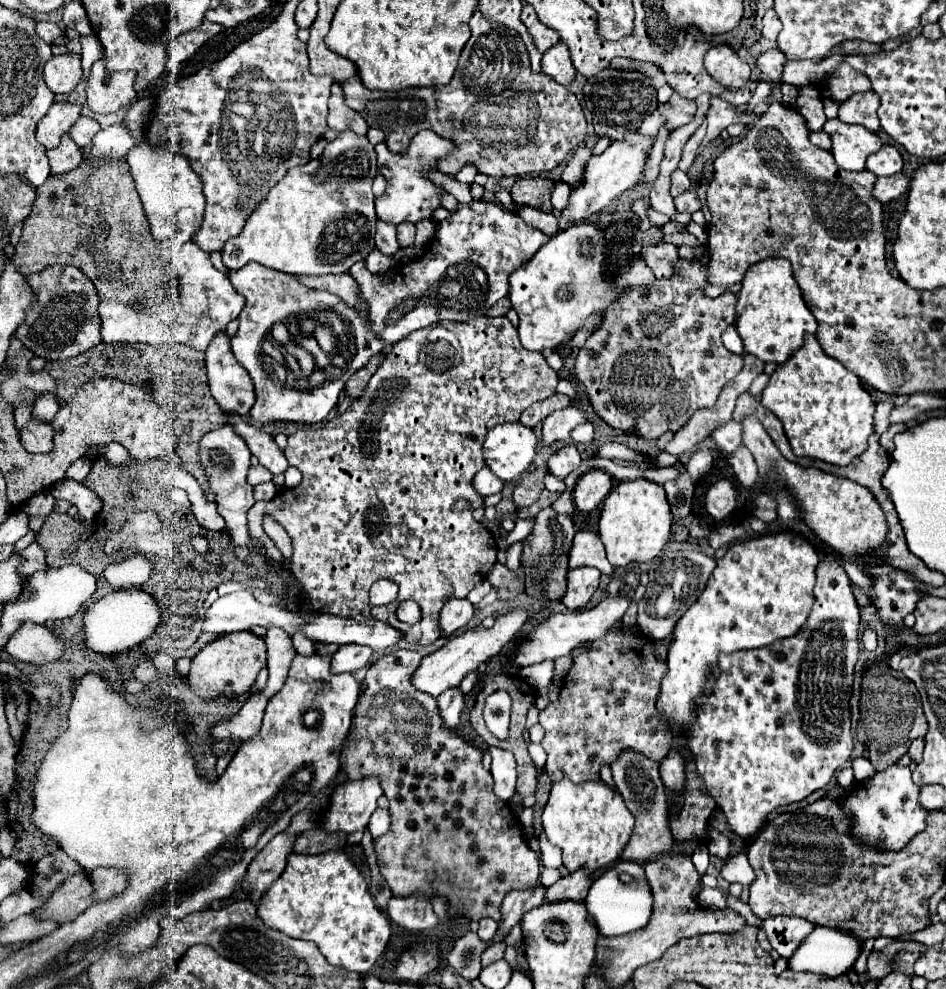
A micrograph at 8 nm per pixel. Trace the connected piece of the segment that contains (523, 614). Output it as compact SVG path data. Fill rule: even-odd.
M517 608L517 610L511 610L511 612L507 612L507 614L501 614L501 616L495 620L495 624L493 624L491 628L475 626L475 628L465 630L465 632L459 634L459 636L449 638L447 644L445 644L441 650L437 650L437 652L433 652L433 654L429 654L429 656L425 656L425 658L421 660L419 668L417 668L417 670L413 672L413 676L411 676L411 684L413 684L419 692L425 692L425 694L429 694L429 696L433 696L433 698L437 698L441 692L445 692L445 688L455 688L455 686L459 686L461 680L463 680L469 672L477 670L483 662L487 662L487 660L491 660L493 656L497 656L497 654L515 638L515 634L521 630L521 626L525 624L525 620L527 620L527 610Z

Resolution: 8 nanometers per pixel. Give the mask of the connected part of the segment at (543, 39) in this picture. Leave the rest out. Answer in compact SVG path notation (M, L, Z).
M529 4L523 6L521 20L525 22L527 30L533 34L533 40L535 40L535 44L537 44L537 48L539 48L541 52L545 52L545 50L549 50L553 44L557 44L557 40L559 40L557 32L551 30L551 28L547 28L545 24L541 24L541 22L537 20L537 14L533 12L533 6L529 6Z

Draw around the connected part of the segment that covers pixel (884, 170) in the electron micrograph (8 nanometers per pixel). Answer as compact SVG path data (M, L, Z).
M881 146L875 154L867 158L865 168L875 176L893 176L901 172L903 158L895 146Z

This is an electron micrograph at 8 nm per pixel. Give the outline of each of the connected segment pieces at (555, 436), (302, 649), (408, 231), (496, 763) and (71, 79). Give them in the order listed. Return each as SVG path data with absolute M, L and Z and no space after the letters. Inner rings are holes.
M571 404L563 410L549 414L541 426L541 446L551 446L555 440L567 442L569 432L583 422L587 422L587 420L585 420L585 412L579 404Z
M295 634L295 640L293 640L293 648L299 656L311 656L311 654L317 654L317 648L313 642L309 642L305 638L305 634Z
M409 222L399 224L397 226L397 240L399 240L399 246L401 248L411 246L413 240L415 240L415 224L409 224Z
M489 748L489 754L493 758L493 766L491 766L491 774L495 780L493 792L499 800L509 802L515 796L515 780L517 780L515 758L511 752L501 748Z
M69 52L51 56L43 68L43 78L53 94L73 92L81 80L81 56Z

